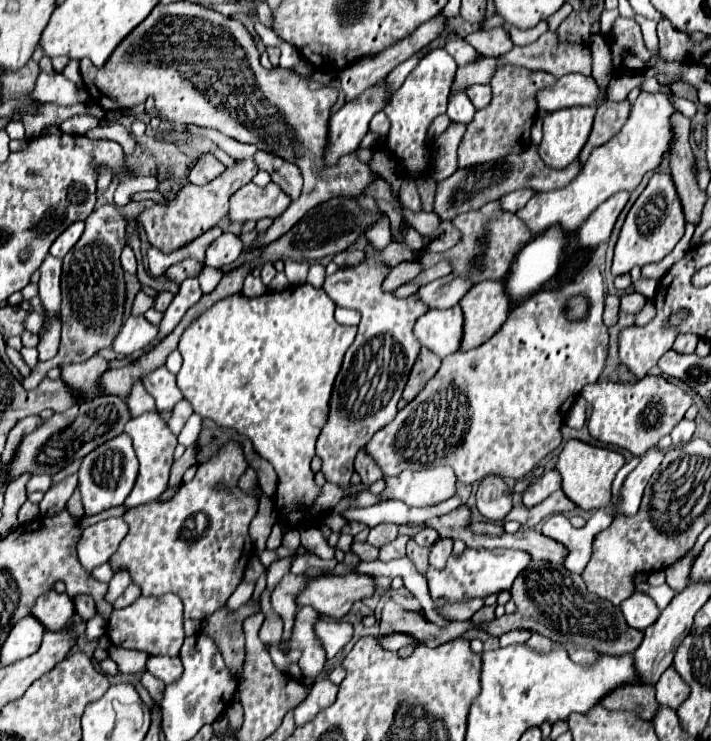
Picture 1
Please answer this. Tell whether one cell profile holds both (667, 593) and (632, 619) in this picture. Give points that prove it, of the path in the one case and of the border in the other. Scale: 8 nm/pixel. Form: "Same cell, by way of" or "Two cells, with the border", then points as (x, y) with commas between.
Two cells, with the border (635, 591), (642, 592), (643, 594), (648, 594), (655, 601), (655, 604), (660, 608), (661, 611)

